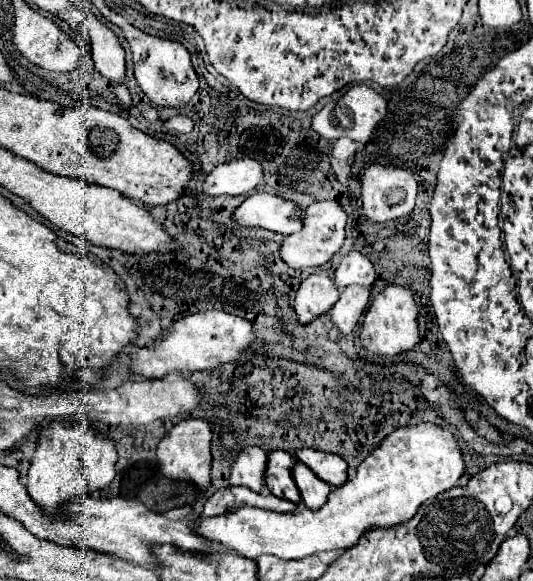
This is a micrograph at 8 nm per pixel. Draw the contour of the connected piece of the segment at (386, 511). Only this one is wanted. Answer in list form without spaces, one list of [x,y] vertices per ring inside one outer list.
[[[423,422],[409,428],[397,428],[389,434],[359,464],[355,480],[347,480],[343,486],[333,488],[319,510],[299,506],[291,514],[279,514],[257,508],[239,508],[215,518],[199,516],[195,518],[193,530],[197,536],[231,548],[251,560],[261,554],[297,560],[325,550],[347,550],[371,528],[391,528],[409,520],[423,502],[457,486],[463,472],[465,464],[457,438],[441,426]]]

